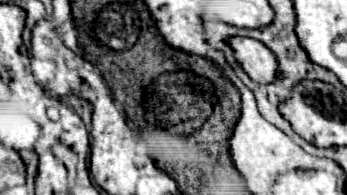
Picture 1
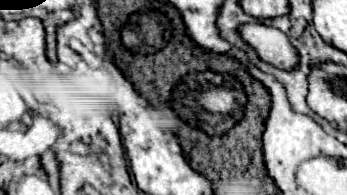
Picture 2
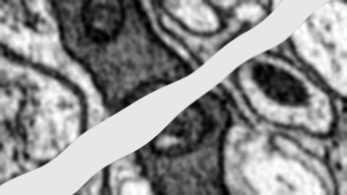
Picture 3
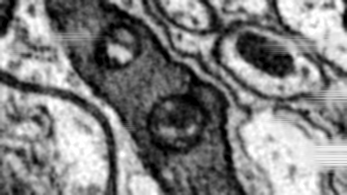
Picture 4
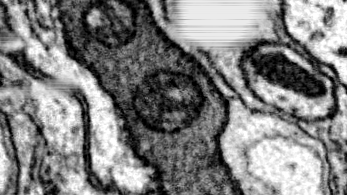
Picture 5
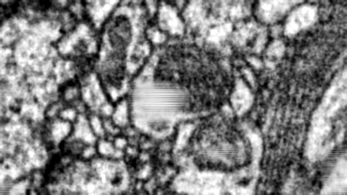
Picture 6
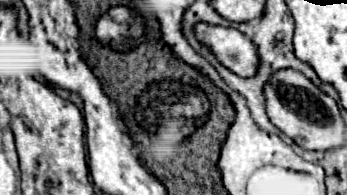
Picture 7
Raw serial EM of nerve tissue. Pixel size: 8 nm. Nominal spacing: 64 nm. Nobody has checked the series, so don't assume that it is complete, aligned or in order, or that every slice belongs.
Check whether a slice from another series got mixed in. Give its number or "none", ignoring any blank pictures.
6

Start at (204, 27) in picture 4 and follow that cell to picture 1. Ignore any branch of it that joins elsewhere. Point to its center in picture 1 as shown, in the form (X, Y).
(256, 61)

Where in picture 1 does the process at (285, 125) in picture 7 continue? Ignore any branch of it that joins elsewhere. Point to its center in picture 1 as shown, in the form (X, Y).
(323, 115)

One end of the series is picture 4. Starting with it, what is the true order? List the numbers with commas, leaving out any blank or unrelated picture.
4, 3, 5, 7, 2, 1

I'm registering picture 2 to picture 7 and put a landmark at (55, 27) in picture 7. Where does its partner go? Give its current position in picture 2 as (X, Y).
(76, 41)

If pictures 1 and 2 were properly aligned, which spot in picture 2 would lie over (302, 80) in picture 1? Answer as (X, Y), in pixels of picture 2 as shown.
(337, 70)

